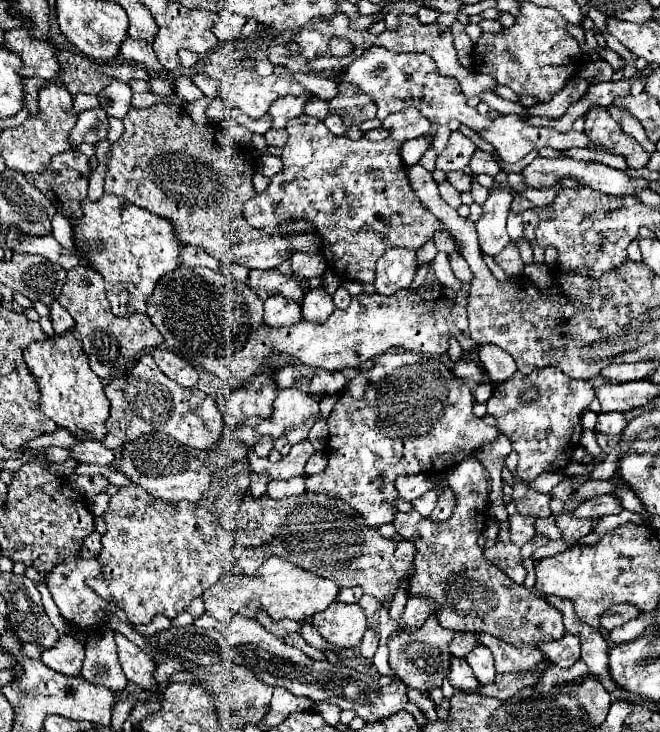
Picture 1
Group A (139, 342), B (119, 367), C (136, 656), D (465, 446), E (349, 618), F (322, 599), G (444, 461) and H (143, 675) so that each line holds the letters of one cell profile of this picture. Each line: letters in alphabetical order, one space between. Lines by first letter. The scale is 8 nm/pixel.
A B
C H
D G
E
F

